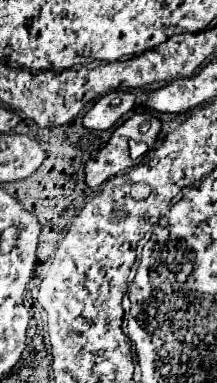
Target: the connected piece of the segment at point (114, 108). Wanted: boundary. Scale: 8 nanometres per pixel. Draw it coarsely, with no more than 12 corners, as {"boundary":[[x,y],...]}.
{"boundary":[[108,92],[84,116],[110,130],[136,104],[132,92]]}

